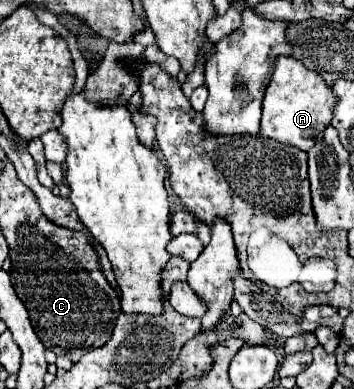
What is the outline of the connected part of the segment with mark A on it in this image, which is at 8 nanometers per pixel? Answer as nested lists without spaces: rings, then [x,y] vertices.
[[[277,57],[271,83],[263,99],[263,117],[259,135],[281,141],[285,145],[293,145],[301,151],[309,151],[321,137],[321,133],[329,127],[335,105],[337,95],[319,73],[309,71],[301,61],[293,57]]]

